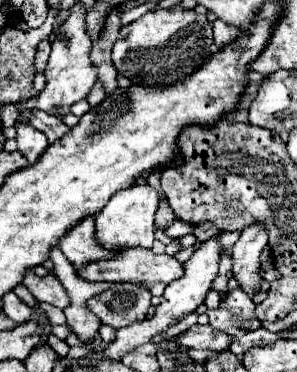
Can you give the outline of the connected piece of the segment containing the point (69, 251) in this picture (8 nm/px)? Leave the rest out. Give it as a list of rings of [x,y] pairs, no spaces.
[[[90,216],[88,220],[82,220],[78,224],[78,228],[74,226],[62,240],[60,240],[60,250],[64,252],[64,256],[72,262],[72,266],[76,270],[80,270],[82,266],[96,262],[96,260],[108,260],[112,258],[116,252],[108,252],[104,250],[96,240],[94,240],[94,218]]]

